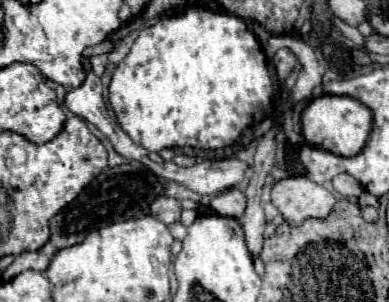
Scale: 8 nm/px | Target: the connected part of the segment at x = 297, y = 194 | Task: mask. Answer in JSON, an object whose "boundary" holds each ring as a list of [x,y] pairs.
{"boundary":[[[287,177],[271,187],[271,203],[291,227],[299,227],[307,217],[327,217],[335,195],[307,177]]]}

